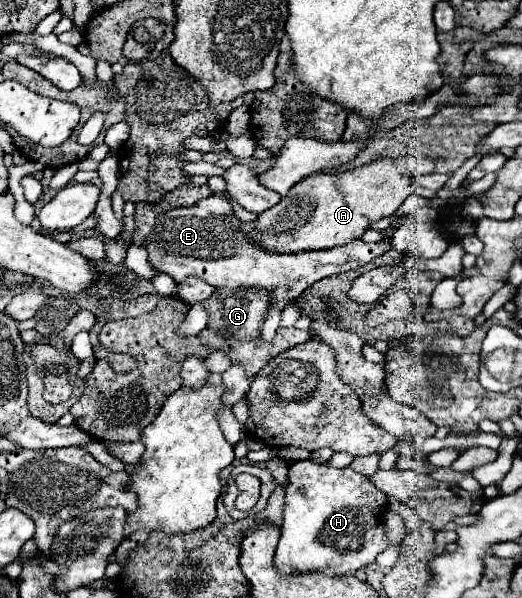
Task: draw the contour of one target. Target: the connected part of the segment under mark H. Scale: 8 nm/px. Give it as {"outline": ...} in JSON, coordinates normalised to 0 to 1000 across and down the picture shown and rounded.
{"outline":[[[600,769],[565,773],[554,783],[550,829],[546,829],[546,856],[538,876],[538,900],[527,923],[527,946],[546,957],[623,957],[623,960],[676,960],[680,953],[707,946],[718,940],[722,926],[730,926],[745,903],[738,896],[738,856],[741,856],[741,829],[722,819],[703,796],[672,786],[672,783],[634,783],[626,776],[607,776]]]}

